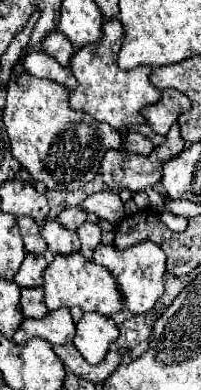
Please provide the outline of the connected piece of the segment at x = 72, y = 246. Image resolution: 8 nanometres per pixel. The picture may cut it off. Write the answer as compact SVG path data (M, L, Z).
M47 219L41 227L41 235L47 241L49 251L55 255L67 255L81 249L77 233L65 229L57 219Z

